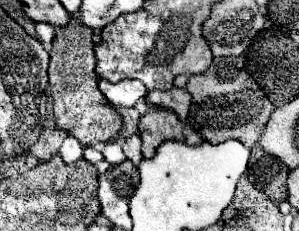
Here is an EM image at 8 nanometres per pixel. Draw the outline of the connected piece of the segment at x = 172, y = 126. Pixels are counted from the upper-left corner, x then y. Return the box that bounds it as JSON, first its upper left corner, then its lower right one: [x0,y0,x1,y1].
[140,109,204,157]

